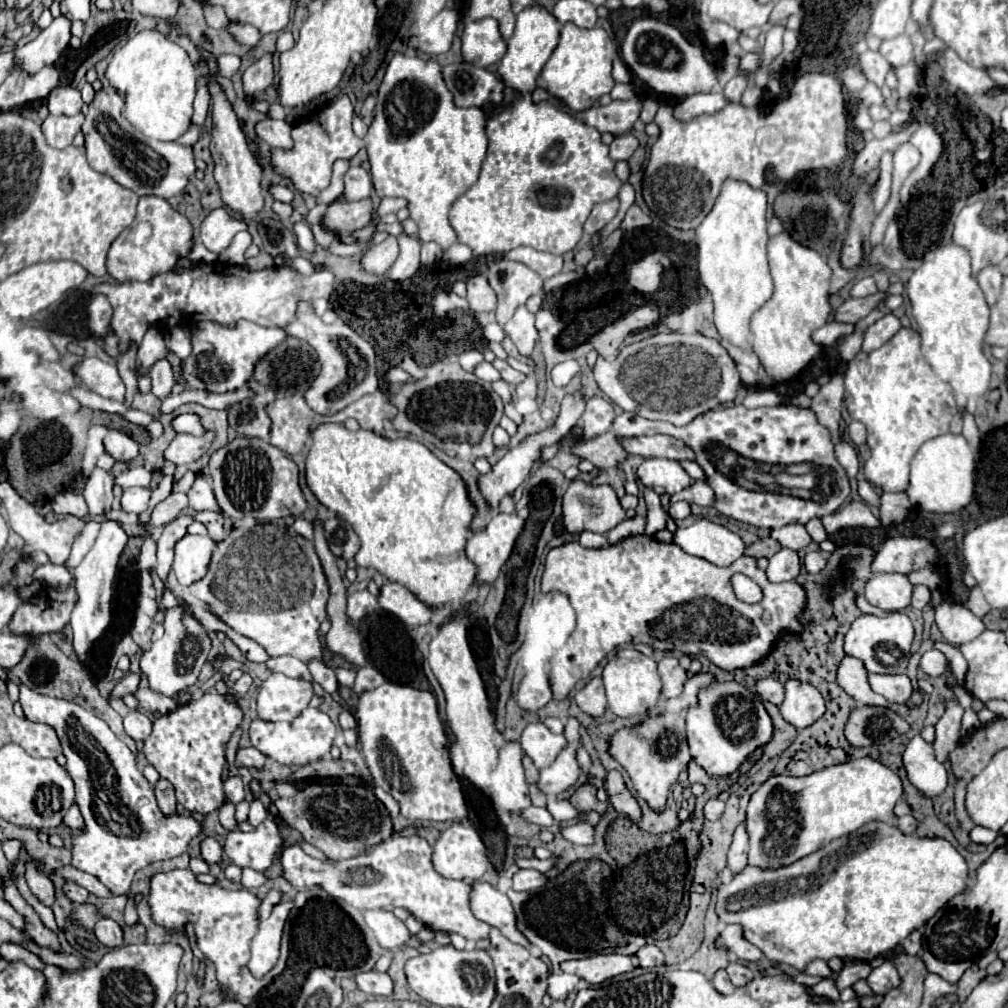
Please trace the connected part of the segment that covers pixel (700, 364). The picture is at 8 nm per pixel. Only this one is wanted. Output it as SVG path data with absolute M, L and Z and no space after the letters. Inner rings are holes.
M656 333L624 347L614 361L598 359L594 367L598 387L624 411L674 425L690 423L704 411L730 403L740 387L740 377L726 349L704 335Z

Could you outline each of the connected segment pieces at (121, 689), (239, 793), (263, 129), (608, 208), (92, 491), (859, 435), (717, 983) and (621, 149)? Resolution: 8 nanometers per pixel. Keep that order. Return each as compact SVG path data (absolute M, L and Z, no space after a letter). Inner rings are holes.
M128 673L128 675L124 675L118 683L116 683L116 687L112 689L112 699L122 699L124 695L128 695L128 693L134 693L136 691L136 687L138 687L138 681L140 681L140 677L138 675L134 675L134 673Z
M240 777L224 779L224 793L226 793L226 799L234 805L238 805L240 801L246 799L246 791L244 791L244 785L242 785Z
M264 119L256 125L256 133L274 149L292 149L292 127L286 121Z
M610 199L610 201L598 203L592 209L592 213L590 213L590 217L588 217L586 225L584 225L584 231L586 233L598 233L598 231L602 231L614 219L614 215L618 211L618 205L620 205L618 199Z
M96 467L86 483L86 489L84 489L84 499L86 499L86 505L88 505L88 511L92 515L102 515L106 511L110 511L110 505L112 505L112 499L114 499L114 493L112 493L112 481L114 477Z
M852 421L852 423L848 425L848 437L850 437L850 441L852 441L856 447L862 445L862 443L866 443L866 427L860 425L858 421Z
M718 971L718 973L714 975L714 979L712 979L712 985L714 985L714 989L716 989L718 993L724 993L724 995L734 991L734 985L730 983L726 971Z
M626 133L626 135L618 135L614 141L612 141L612 145L610 145L610 157L614 159L614 161L628 161L630 159L630 155L632 155L632 151L638 147L638 139L634 137L634 135L630 135L630 133Z

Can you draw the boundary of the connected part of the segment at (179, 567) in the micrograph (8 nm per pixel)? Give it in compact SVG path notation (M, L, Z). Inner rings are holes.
M186 535L176 543L172 571L184 587L206 575L214 547L216 543L208 535Z

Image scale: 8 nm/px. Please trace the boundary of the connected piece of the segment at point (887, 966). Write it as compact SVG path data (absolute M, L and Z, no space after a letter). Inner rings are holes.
M892 961L882 963L880 967L872 969L872 973L868 975L868 985L876 995L886 995L888 991L896 989L900 985L900 977L896 973L896 967L892 965Z

